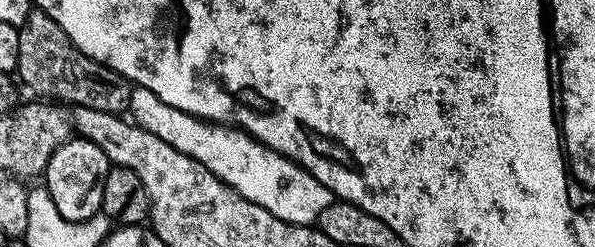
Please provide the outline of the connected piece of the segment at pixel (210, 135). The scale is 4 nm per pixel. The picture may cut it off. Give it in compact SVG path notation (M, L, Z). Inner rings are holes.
M135 86L130 93L130 110L133 122L148 129L148 133L156 133L160 141L168 141L172 149L180 149L188 157L200 161L220 181L224 181L236 193L240 193L248 201L268 209L280 221L309 224L312 215L302 211L298 203L294 203L298 191L306 191L312 187L312 180L292 159L285 159L278 151L264 146L253 139L248 132L233 125L223 125L209 119L198 119L195 115L184 113L156 97L152 89Z

